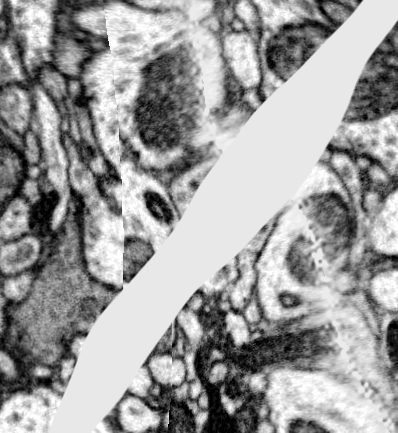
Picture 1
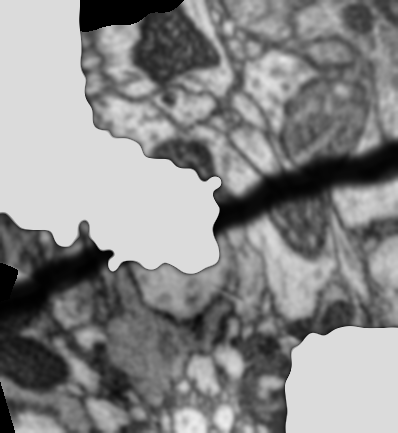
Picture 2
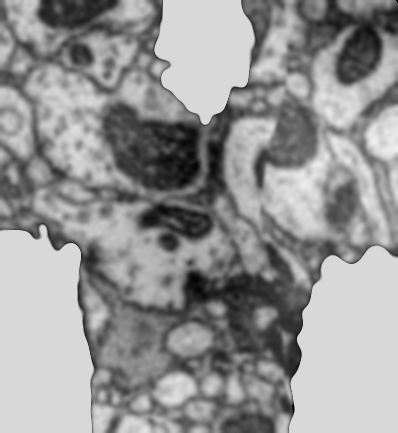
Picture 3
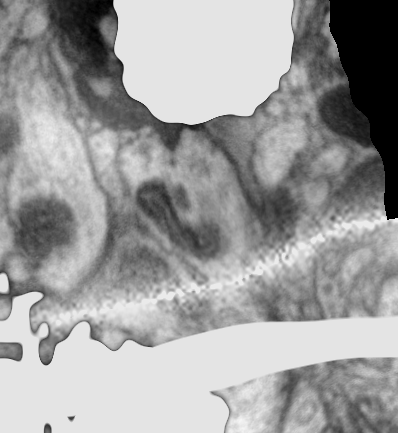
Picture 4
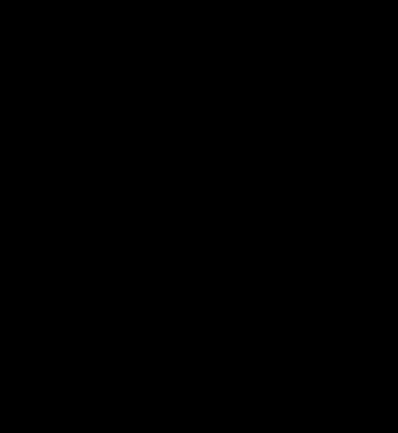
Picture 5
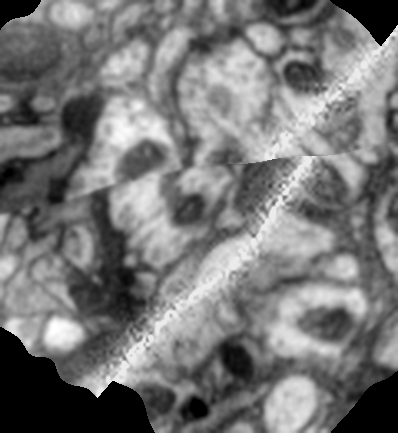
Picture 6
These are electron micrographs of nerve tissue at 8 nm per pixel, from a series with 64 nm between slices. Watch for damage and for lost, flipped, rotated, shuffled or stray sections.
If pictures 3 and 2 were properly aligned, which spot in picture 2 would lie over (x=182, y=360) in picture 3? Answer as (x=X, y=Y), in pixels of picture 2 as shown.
(x=198, y=399)

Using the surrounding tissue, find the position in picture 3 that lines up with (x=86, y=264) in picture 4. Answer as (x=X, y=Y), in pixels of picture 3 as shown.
(x=235, y=153)

